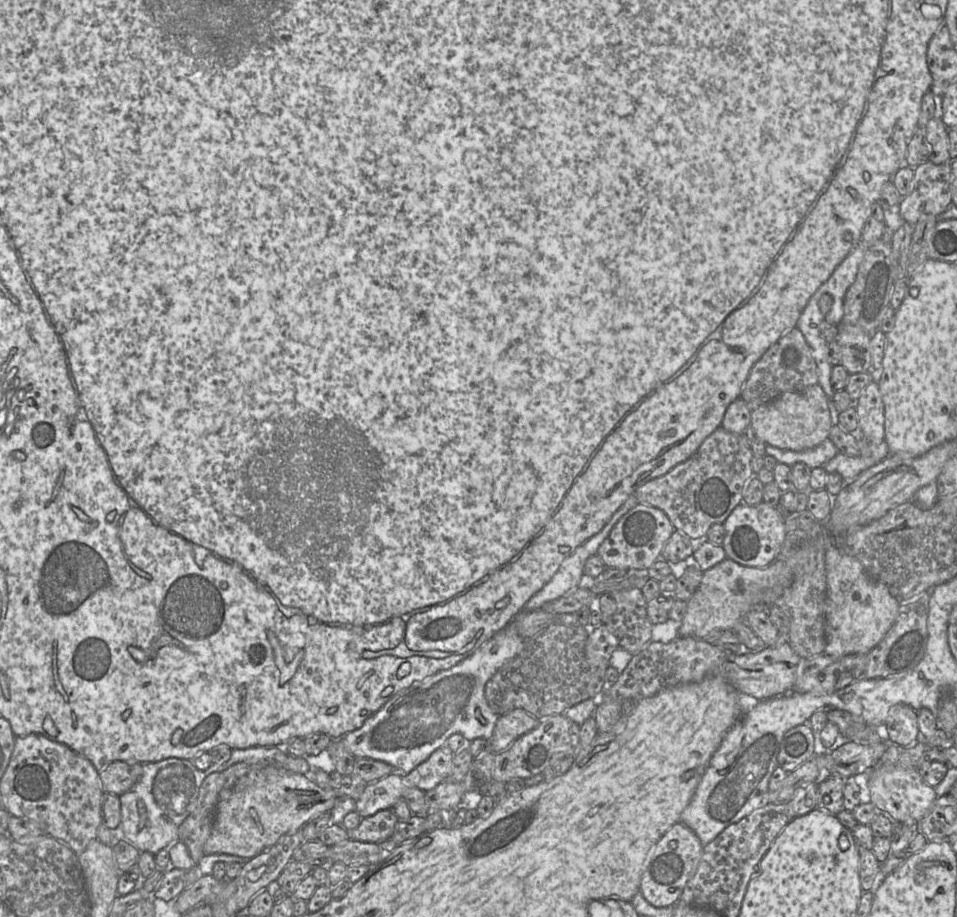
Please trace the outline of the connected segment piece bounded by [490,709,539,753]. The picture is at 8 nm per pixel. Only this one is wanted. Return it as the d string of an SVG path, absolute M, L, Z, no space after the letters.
M514 709L500 716L490 740L490 750L493 753L507 750L519 737L533 730L538 724L539 719L523 709Z

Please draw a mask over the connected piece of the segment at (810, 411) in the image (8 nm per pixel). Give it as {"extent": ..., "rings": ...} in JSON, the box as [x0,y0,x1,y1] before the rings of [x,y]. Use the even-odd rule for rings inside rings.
{"extent":[751,384,836,451],"rings":[[[819,384],[801,392],[785,392],[751,411],[751,427],[765,444],[792,451],[811,449],[829,438],[836,409]]]}

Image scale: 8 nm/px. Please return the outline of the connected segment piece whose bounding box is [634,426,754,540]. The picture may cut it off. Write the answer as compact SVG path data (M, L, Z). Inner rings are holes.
M720 426L691 457L666 474L640 485L634 495L638 503L661 509L675 530L685 533L692 540L706 538L709 528L716 523L723 524L733 509L742 502L744 488L754 476L752 458L751 446L740 434L729 432Z

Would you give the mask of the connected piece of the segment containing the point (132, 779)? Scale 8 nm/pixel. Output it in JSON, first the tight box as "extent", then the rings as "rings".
{"extent":[99,761,143,796],"rings":[[[114,761],[99,771],[104,792],[118,796],[128,792],[141,777],[143,764],[138,762]]]}

